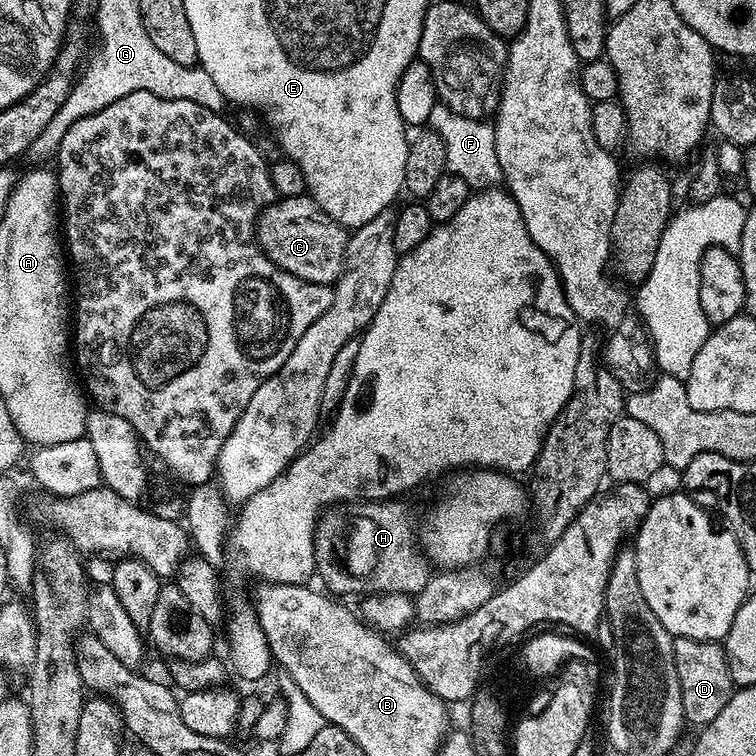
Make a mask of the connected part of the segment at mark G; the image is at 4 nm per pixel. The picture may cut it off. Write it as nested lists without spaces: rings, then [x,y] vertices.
[[[98,8],[94,28],[97,38],[100,38],[100,46],[97,52],[95,49],[85,65],[77,84],[70,92],[70,97],[63,102],[49,125],[31,143],[29,157],[38,159],[38,162],[53,159],[61,146],[62,138],[74,122],[110,106],[128,94],[137,93],[138,90],[146,90],[147,93],[171,100],[197,102],[198,105],[219,113],[224,110],[224,95],[218,90],[210,74],[197,65],[178,63],[167,57],[146,34],[141,19],[128,20],[128,16],[124,16],[126,10],[128,8],[120,8],[120,12],[116,12],[116,8]]]

